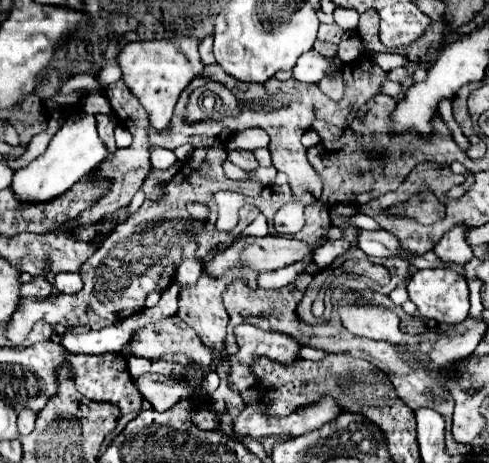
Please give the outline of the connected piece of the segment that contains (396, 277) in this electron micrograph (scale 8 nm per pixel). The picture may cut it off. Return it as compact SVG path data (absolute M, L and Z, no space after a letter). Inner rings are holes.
M385 259L385 267L391 271L393 283L401 283L409 275L409 263L405 259Z

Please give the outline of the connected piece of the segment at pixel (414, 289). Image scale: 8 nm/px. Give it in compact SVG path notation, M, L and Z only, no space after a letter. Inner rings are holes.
M423 269L417 271L407 285L409 299L417 305L421 317L437 323L449 323L455 325L459 321L465 321L469 315L469 287L463 275L451 271L451 269Z

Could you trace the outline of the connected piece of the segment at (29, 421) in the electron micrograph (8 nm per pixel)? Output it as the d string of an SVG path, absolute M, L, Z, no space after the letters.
M23 409L23 411L19 413L19 417L17 417L17 431L19 431L21 437L25 437L25 435L29 435L29 433L33 431L35 417L37 417L37 415L35 415L31 409Z

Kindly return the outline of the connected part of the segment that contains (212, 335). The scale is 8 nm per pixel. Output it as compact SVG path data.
M235 267L227 271L223 277L211 277L207 271L203 271L201 277L199 277L199 281L195 283L195 287L183 289L183 291L179 293L179 311L177 311L177 317L183 319L185 323L189 323L189 325L197 331L197 335L201 337L201 341L203 341L207 347L215 349L215 359L223 359L223 357L225 357L225 355L221 353L221 349L223 349L225 329L227 329L227 311L225 311L225 307L223 307L221 293L225 291L225 287L227 287L237 275L246 279L247 286L250 289L257 289L258 273L248 267Z

